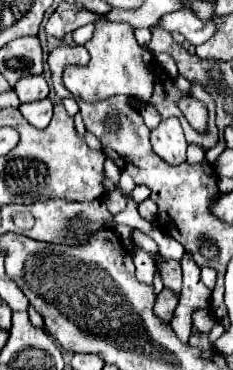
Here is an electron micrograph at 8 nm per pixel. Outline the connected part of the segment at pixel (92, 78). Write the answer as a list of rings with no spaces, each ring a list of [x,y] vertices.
[[[95,22],[95,34],[93,38],[85,44],[85,48],[91,54],[89,64],[85,66],[67,66],[67,70],[63,70],[63,86],[75,96],[81,98],[83,102],[97,102],[97,100],[105,100],[109,96],[115,94],[125,94],[125,96],[135,96],[141,98],[145,102],[155,104],[155,108],[159,110],[161,118],[169,118],[169,116],[177,116],[183,124],[185,130],[185,138],[189,144],[201,144],[205,148],[211,148],[217,144],[217,126],[215,126],[215,102],[213,98],[203,90],[201,84],[193,84],[191,86],[191,94],[203,102],[207,106],[207,114],[209,114],[209,124],[207,130],[201,134],[197,132],[187,118],[183,116],[183,112],[177,108],[177,102],[183,98],[183,92],[179,92],[171,82],[167,80],[167,74],[161,70],[161,66],[157,66],[157,60],[153,58],[153,54],[139,46],[135,36],[133,36],[133,26],[129,24],[117,24],[117,22]]]

